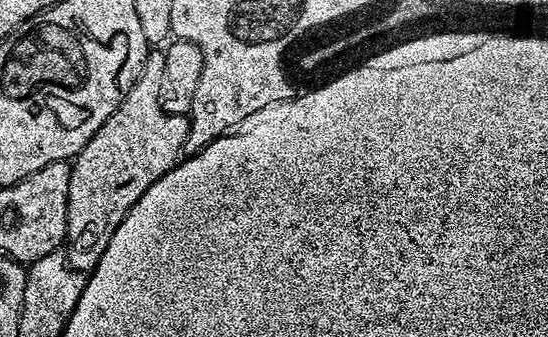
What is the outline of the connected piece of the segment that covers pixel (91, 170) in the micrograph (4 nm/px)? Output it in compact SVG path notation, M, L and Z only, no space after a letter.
M147 52L146 62L142 65L142 74L138 82L128 90L116 111L88 139L86 146L73 158L70 166L70 182L68 183L68 219L66 220L66 241L68 248L65 250L66 259L70 266L79 269L82 273L89 274L100 263L116 227L128 215L130 208L169 171L178 166L184 157L184 143L188 139L190 130L189 120L181 113L166 113L162 106L162 80L164 79L165 52Z

